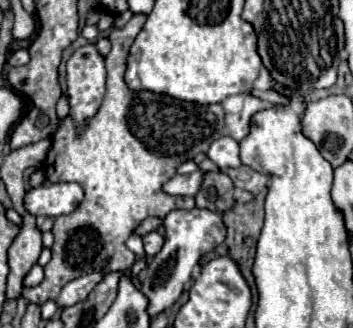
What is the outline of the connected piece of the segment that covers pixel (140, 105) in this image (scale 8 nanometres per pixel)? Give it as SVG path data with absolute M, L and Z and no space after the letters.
M132 16L132 20L124 28L110 28L108 40L112 42L112 50L106 56L106 70L108 70L108 82L106 82L106 96L104 102L98 110L98 114L90 120L88 128L84 134L76 136L74 124L70 116L62 122L58 132L54 134L52 148L46 156L44 162L44 172L50 182L76 182L84 188L84 200L80 206L62 218L56 218L52 234L54 234L54 244L52 244L52 260L44 266L44 280L34 286L34 288L22 288L22 298L28 302L34 302L42 306L46 300L54 300L60 290L84 276L94 272L102 262L106 264L104 272L116 272L130 268L136 260L134 252L126 248L126 238L134 232L134 228L148 216L158 216L164 218L168 212L178 210L178 208L194 208L194 198L180 198L180 196L170 196L162 192L162 184L168 182L176 174L176 168L184 160L192 160L196 154L206 152L208 146L224 134L224 110L220 104L212 106L202 106L202 104L192 104L192 102L182 102L178 100L178 106L172 106L172 98L164 96L164 102L148 102L148 98L140 98L140 92L132 92L126 88L124 82L124 72L126 72L126 58L128 50L138 36L140 28L144 26L146 16Z

